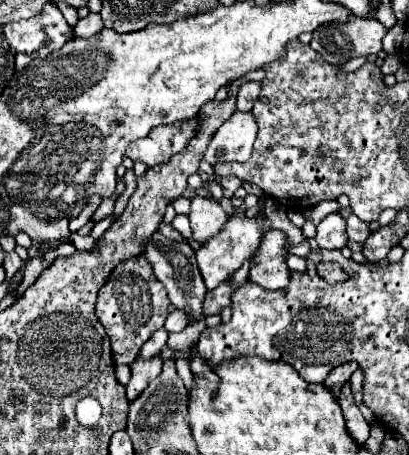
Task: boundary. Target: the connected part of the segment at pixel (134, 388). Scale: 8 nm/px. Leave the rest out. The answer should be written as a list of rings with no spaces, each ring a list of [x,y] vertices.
[[[154,355],[152,359],[136,359],[130,367],[132,367],[132,377],[126,385],[126,395],[128,401],[134,401],[148,387],[148,383],[160,375],[162,357]]]

